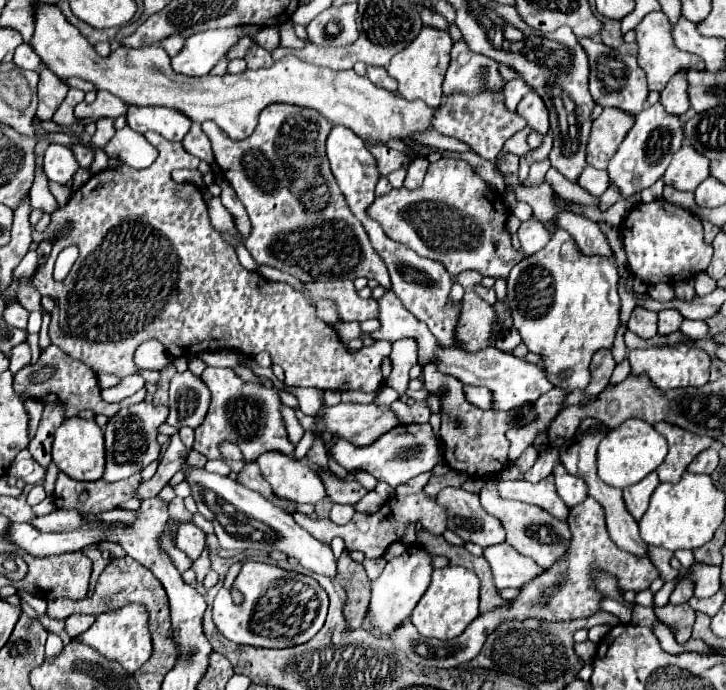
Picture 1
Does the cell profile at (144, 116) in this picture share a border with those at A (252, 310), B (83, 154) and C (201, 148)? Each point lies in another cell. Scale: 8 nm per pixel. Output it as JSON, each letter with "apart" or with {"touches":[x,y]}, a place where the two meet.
{"A":{"touches":[163,136]},"B":"apart","C":{"touches":[187,132]}}

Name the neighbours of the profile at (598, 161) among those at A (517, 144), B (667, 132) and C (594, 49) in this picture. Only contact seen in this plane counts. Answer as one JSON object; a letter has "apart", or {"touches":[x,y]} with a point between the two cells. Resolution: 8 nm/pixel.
{"A":"apart","B":{"touches":[621,142]},"C":{"touches":[620,110]}}

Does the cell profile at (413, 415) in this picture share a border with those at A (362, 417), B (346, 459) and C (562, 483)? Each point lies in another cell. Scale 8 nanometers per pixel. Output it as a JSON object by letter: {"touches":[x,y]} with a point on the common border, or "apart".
{"A":{"touches":[395,415]},"B":{"touches":[415,422]},"C":"apart"}

